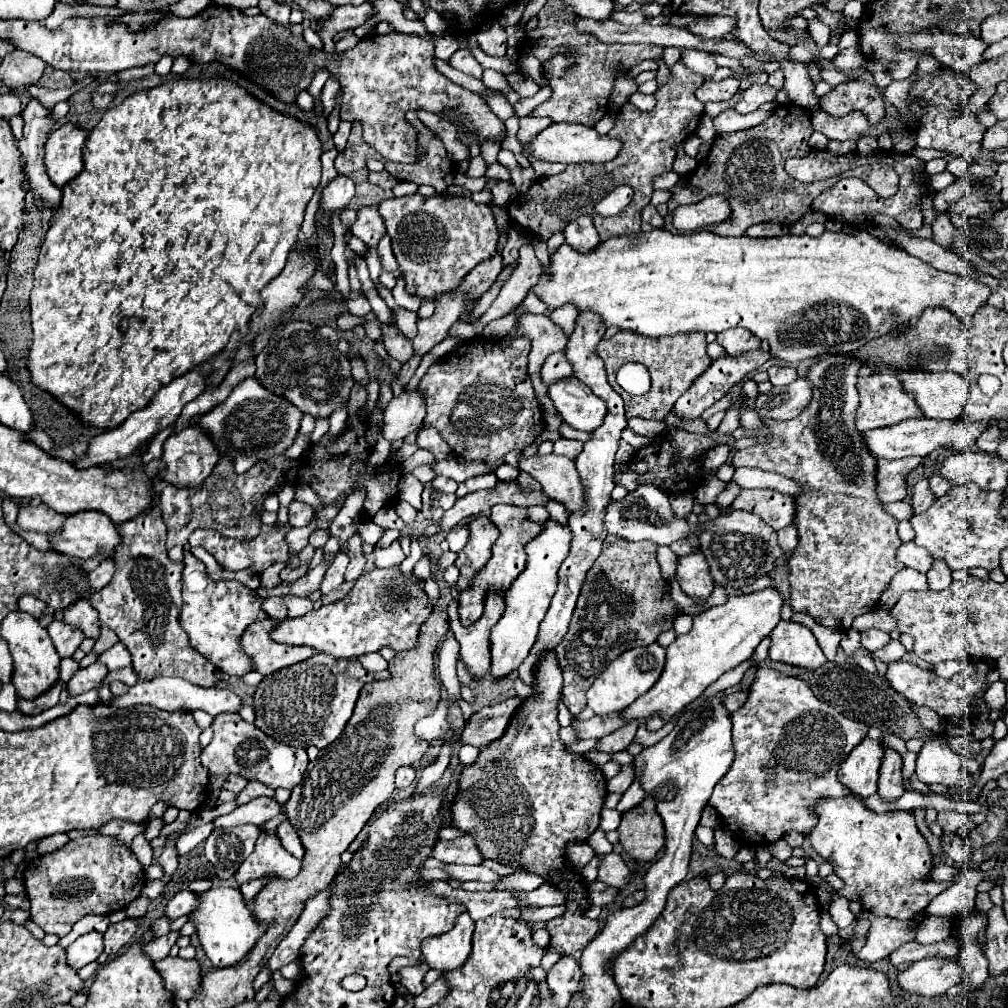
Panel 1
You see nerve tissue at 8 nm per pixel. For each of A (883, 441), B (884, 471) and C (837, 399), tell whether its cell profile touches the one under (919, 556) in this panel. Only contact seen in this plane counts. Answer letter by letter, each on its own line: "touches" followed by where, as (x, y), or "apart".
A: apart
B: apart
C: touches (896, 556)

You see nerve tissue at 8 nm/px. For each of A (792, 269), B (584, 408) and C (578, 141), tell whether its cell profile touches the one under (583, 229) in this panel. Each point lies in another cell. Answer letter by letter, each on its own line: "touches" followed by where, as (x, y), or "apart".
A: touches (580, 250)
B: apart
C: apart

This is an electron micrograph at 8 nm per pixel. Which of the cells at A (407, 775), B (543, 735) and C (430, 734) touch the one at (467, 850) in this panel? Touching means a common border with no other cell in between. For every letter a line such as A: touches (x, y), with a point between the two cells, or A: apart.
A: apart
B: touches (476, 845)
C: apart

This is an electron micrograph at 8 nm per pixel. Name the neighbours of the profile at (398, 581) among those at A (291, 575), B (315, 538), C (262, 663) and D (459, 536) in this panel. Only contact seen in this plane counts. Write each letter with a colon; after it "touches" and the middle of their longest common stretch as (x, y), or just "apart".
A: apart
B: apart
C: touches (288, 644)
D: apart

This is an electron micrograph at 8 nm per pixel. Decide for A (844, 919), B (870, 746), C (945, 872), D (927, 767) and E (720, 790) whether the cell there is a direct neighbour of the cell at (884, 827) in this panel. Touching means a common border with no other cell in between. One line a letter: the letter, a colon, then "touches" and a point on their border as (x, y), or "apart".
A: touches (843, 896)
B: touches (857, 795)
C: touches (934, 880)
D: apart
E: touches (816, 800)

